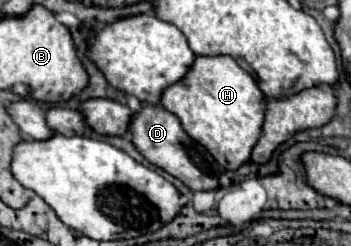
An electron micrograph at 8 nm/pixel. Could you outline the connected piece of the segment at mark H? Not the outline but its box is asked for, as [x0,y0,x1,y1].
[161,55,267,171]

